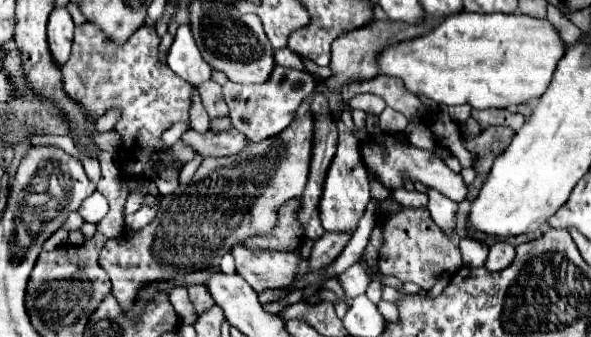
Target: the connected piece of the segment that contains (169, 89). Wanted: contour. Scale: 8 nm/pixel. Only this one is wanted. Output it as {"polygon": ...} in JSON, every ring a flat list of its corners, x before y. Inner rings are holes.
{"polygon":[[82,23,76,27,72,55,62,67,64,91,70,99,82,103,90,119,102,117,110,109,120,109,120,119,114,131,120,135,120,173,122,179,142,177,152,179,162,195,172,193,178,187,178,171,172,169,172,157,162,145,162,133,176,121,188,121,192,85,182,81,168,65,158,61,160,37,155,27,142,27,130,35,124,45,116,45,94,23],[128,153,138,163,128,163]]}

